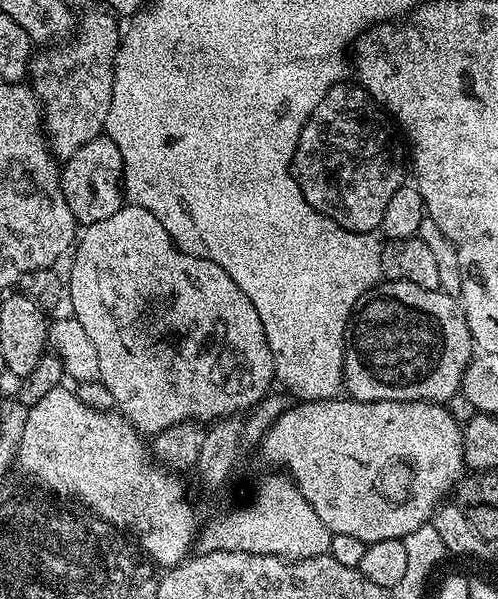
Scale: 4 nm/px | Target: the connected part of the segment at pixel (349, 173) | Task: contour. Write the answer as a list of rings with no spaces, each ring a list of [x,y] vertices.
[[[338,83],[329,88],[319,107],[311,111],[293,152],[291,172],[299,191],[303,191],[303,199],[307,199],[307,203],[311,203],[315,211],[327,215],[347,231],[371,233],[380,230],[383,211],[391,195],[395,195],[400,185],[406,184],[407,169],[406,166],[405,169],[401,166],[401,153],[393,138],[394,126],[383,112],[382,106],[373,100],[373,96],[361,84],[345,84]]]

